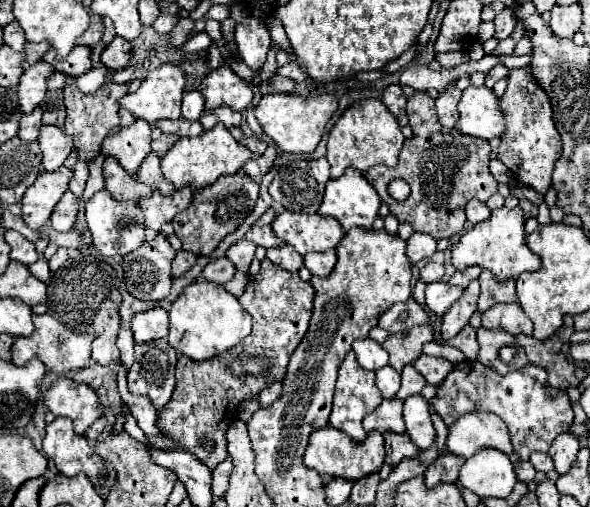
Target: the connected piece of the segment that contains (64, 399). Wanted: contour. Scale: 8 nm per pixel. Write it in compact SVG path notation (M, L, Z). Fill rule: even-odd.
M64 376L46 390L44 404L54 416L70 418L76 434L84 434L86 428L102 416L96 390L86 384L76 384Z

